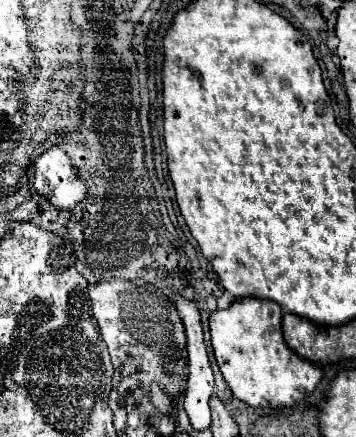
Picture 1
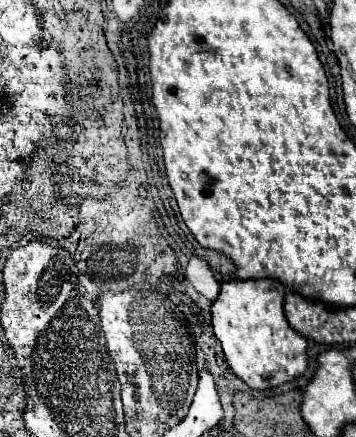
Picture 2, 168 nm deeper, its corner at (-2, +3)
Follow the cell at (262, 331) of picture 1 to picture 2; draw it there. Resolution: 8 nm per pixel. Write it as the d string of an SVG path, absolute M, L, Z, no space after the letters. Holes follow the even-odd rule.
M234 279L222 283L218 299L212 303L212 327L222 345L226 361L236 377L248 387L266 391L284 385L308 369L308 343L284 317L286 289L274 279Z

